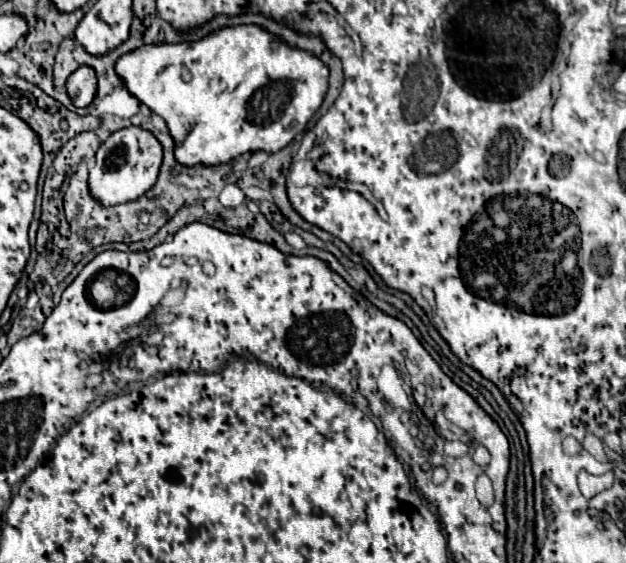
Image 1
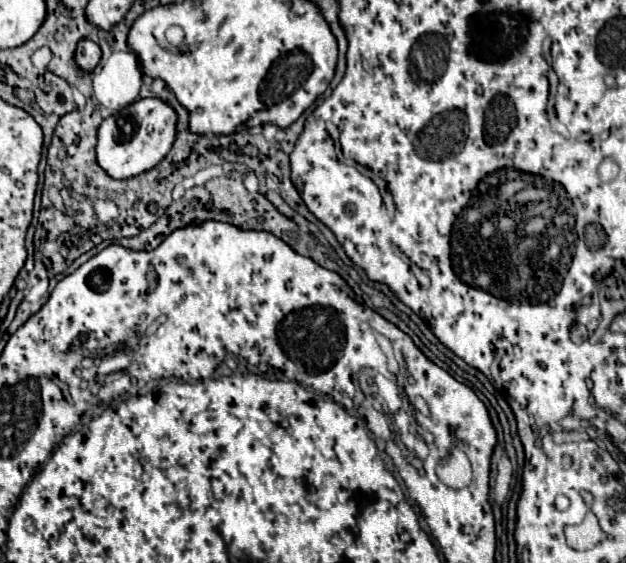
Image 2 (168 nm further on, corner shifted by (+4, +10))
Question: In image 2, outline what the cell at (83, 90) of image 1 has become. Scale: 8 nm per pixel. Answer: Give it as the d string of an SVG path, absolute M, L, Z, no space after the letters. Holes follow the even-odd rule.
M80 40L78 48L76 48L76 54L74 54L74 62L80 68L80 72L90 74L96 68L96 64L100 62L100 56L102 56L102 52L100 52L96 42Z

